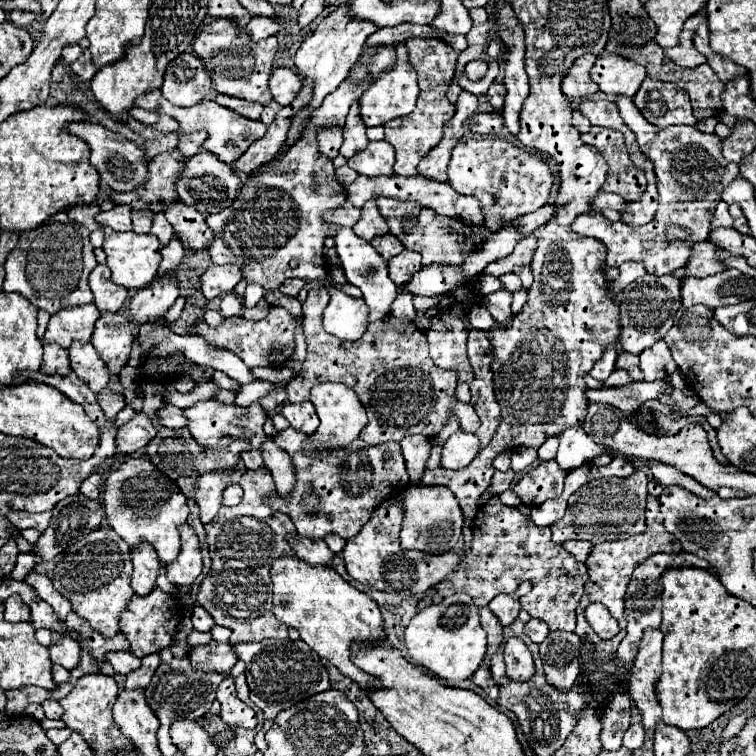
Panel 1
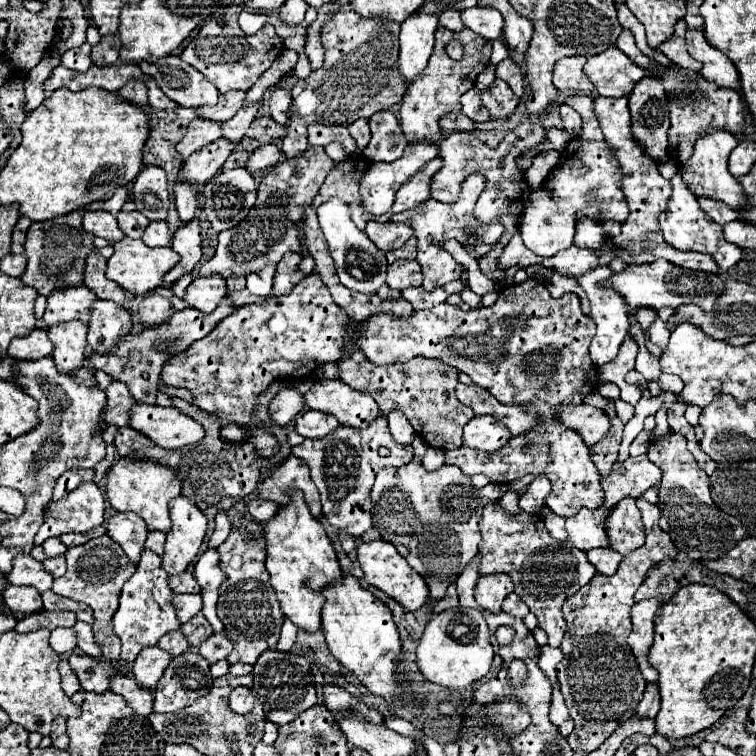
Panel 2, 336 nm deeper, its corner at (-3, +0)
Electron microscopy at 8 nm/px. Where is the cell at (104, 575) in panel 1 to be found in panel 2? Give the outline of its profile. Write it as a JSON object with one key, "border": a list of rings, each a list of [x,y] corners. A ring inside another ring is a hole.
{"border":[[[99,536],[99,538],[89,540],[87,544],[69,548],[65,554],[65,560],[67,560],[67,572],[59,580],[53,582],[51,590],[59,596],[85,602],[91,606],[93,616],[95,616],[95,622],[93,622],[95,642],[101,646],[101,652],[107,660],[117,660],[121,644],[113,632],[113,614],[117,610],[121,588],[127,582],[127,578],[135,572],[137,564],[127,560],[125,552],[109,536]]]}

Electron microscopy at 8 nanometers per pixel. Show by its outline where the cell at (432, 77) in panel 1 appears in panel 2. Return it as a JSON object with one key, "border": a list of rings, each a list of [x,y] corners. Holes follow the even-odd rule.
{"border":[[[439,28],[435,32],[435,48],[433,48],[433,54],[429,58],[429,64],[423,72],[419,72],[405,96],[403,96],[403,102],[401,102],[401,108],[399,108],[399,114],[401,114],[401,128],[407,136],[409,142],[421,142],[421,140],[427,140],[427,142],[439,142],[441,140],[441,130],[439,130],[439,118],[447,112],[459,112],[461,110],[461,102],[459,98],[471,90],[475,86],[475,80],[477,76],[485,70],[485,66],[489,64],[489,58],[491,58],[491,42],[489,40],[483,40],[479,34],[471,32],[469,28],[463,28],[461,32],[451,32],[447,28]],[[451,38],[459,38],[463,48],[465,48],[465,56],[463,60],[451,60],[445,52],[445,46]]]}

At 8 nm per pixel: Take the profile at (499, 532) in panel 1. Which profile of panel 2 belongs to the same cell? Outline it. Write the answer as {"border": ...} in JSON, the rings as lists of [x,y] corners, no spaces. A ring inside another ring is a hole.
{"border":[[[497,502],[485,506],[479,526],[483,536],[479,544],[479,554],[483,556],[479,562],[479,574],[509,574],[515,582],[515,592],[537,616],[539,628],[547,632],[549,646],[559,646],[565,634],[565,620],[561,614],[563,602],[597,574],[589,564],[587,554],[573,548],[569,542],[555,540],[539,516],[521,512],[519,516],[511,518],[499,508]]]}

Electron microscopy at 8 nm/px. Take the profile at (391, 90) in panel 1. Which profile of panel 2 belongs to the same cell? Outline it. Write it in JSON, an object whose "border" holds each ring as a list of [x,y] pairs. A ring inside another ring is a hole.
{"border":[[[411,14],[401,24],[401,50],[399,50],[399,70],[407,78],[407,84],[417,76],[433,52],[435,30],[439,26],[439,14]]]}

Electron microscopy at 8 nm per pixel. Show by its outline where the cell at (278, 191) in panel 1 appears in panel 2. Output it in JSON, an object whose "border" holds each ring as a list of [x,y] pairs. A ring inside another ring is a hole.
{"border":[[[311,146],[305,156],[295,156],[271,168],[257,190],[255,208],[251,208],[249,216],[239,226],[219,234],[217,252],[207,264],[201,266],[199,276],[249,276],[251,272],[259,272],[269,262],[277,264],[285,252],[301,252],[303,244],[299,240],[299,220],[303,220],[305,208],[311,204],[331,168],[333,160],[321,146]]]}

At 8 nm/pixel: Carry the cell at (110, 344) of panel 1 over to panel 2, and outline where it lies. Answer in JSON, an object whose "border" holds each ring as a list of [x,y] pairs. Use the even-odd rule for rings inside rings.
{"border":[[[95,300],[91,306],[91,320],[87,342],[97,352],[107,352],[117,340],[131,332],[131,314],[121,304],[109,300]]]}

